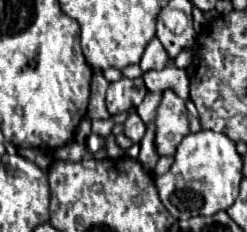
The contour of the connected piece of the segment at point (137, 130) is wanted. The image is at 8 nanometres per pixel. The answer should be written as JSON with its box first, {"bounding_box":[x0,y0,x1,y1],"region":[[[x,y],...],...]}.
{"bounding_box":[123,113,145,143],"region":[[[129,113],[129,117],[127,117],[127,121],[123,123],[123,127],[125,127],[125,135],[133,141],[133,143],[139,143],[141,139],[143,139],[143,135],[145,135],[145,123],[141,121],[141,117],[137,115],[137,113]]]}

